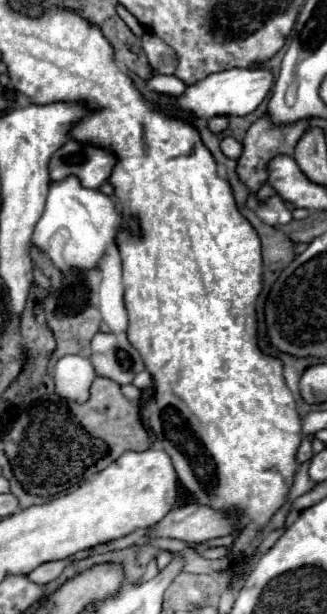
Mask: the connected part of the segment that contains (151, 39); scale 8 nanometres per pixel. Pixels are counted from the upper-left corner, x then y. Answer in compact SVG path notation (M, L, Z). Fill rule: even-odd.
M145 32L141 36L141 42L143 42L143 50L149 58L149 64L153 70L157 70L159 74L173 74L175 70L175 52L161 40L157 38L155 34L149 34Z

